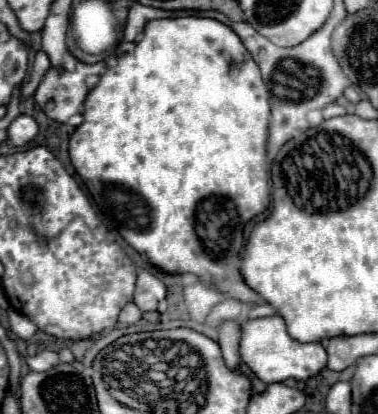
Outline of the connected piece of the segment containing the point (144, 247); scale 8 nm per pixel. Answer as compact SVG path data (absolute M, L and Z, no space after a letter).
M185 16L185 18L165 18L165 20L151 20L145 26L145 32L141 34L139 42L135 44L133 52L127 52L119 58L115 68L107 68L105 74L101 74L99 84L89 92L85 100L85 122L73 132L69 140L69 156L71 162L89 188L93 200L97 202L103 216L119 230L123 240L129 246L135 246L139 254L145 254L153 266L167 274L195 274L201 282L217 288L219 292L229 292L231 298L237 298L241 302L259 302L259 294L251 290L239 270L241 262L241 248L245 244L243 230L249 220L253 220L257 214L263 214L269 208L269 180L271 170L267 164L267 126L269 126L269 96L267 86L263 86L259 68L255 66L255 60L247 52L247 48L239 42L239 36L225 24L211 20L211 18L197 18L197 16Z

